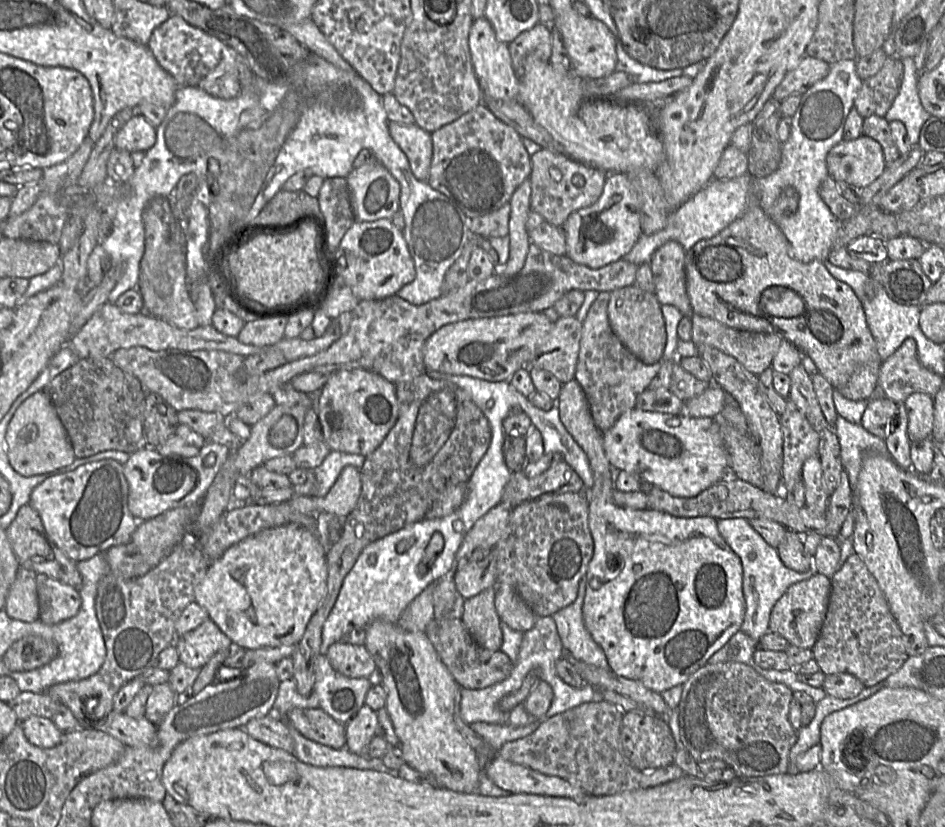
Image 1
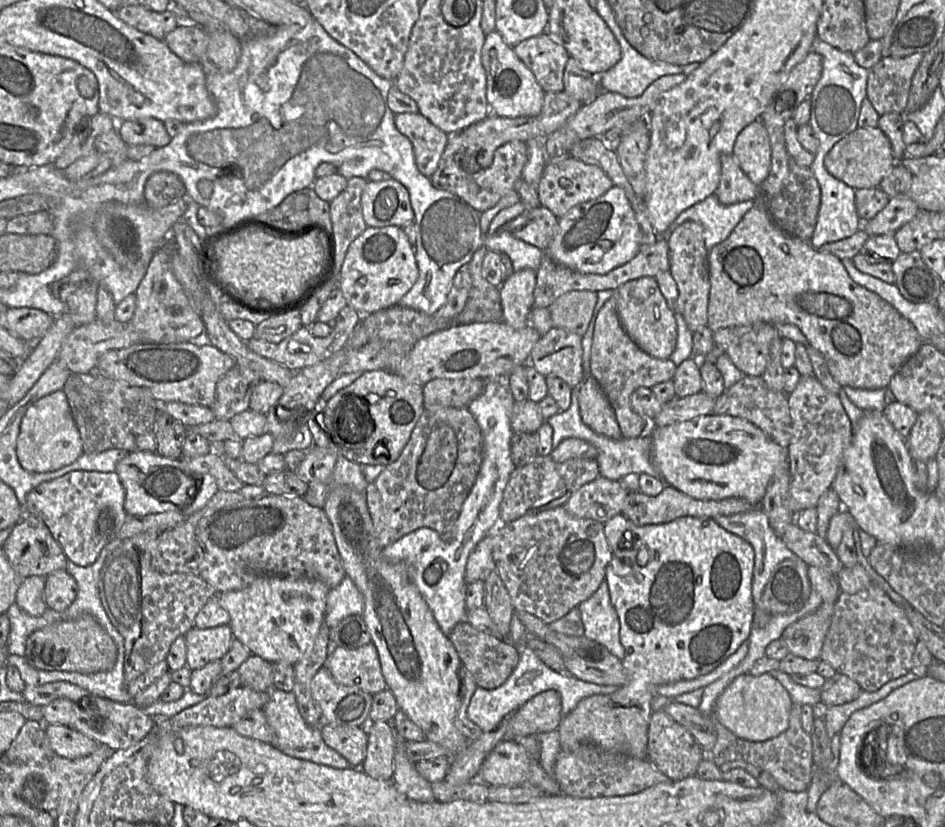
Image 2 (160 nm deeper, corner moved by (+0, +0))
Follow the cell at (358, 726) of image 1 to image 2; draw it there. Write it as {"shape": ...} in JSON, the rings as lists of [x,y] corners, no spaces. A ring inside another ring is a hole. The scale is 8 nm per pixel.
{"shape":[[[373,722],[366,731],[368,734],[367,754],[360,769],[372,778],[392,780],[396,731],[389,722]]]}

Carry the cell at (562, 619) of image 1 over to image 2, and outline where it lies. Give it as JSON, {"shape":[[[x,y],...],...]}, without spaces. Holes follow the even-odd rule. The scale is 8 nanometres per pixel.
{"shape":[[[604,581],[598,589],[584,602],[577,606],[584,627],[583,635],[603,646],[620,660],[624,657],[624,647],[620,642],[620,622],[618,615],[611,604],[609,589]]]}

